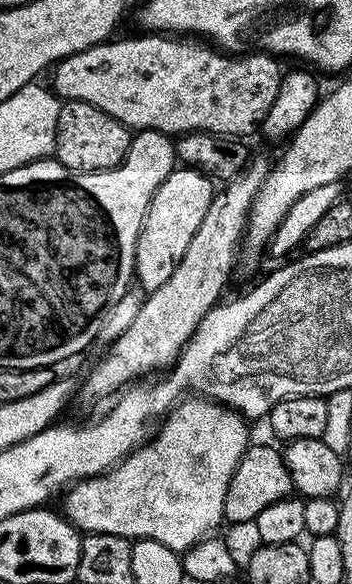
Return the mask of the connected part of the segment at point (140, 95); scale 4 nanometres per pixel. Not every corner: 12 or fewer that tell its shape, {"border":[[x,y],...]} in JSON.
{"border":[[175,35],[104,41],[54,92],[132,131],[247,139],[284,74]]}

